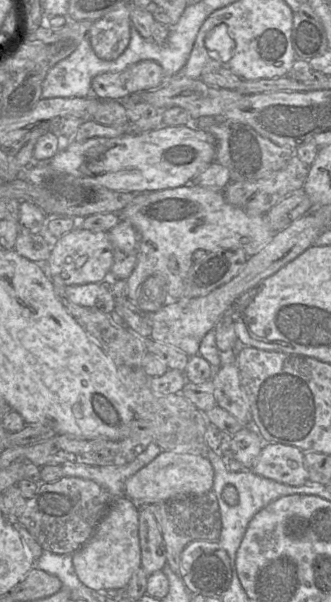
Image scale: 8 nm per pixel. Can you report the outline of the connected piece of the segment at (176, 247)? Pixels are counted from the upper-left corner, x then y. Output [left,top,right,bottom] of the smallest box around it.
[117,185,274,304]

